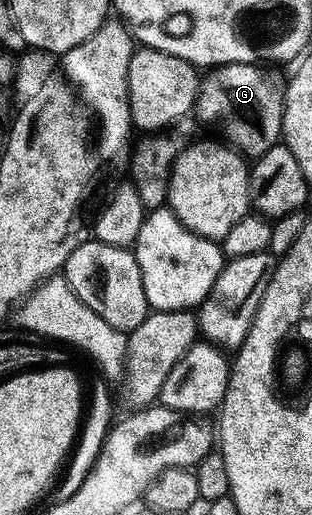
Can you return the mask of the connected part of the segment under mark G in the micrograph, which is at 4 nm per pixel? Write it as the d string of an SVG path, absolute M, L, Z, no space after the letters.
M236 62L230 66L216 67L212 72L204 75L199 95L199 114L209 122L218 122L221 130L226 134L228 145L236 148L242 155L256 160L268 152L272 146L278 145L281 138L281 121L285 111L285 91L287 79L280 74L280 69L270 68L265 64L252 62Z

